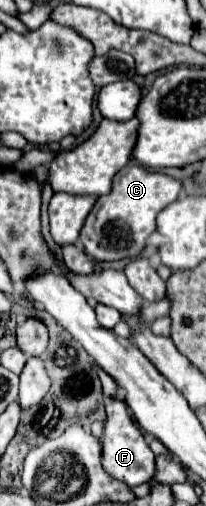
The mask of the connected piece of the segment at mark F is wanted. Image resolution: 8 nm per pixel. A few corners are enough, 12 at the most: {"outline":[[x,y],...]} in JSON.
{"outline":[[107,398],[103,468],[131,488],[153,482],[155,454],[125,400]]}

